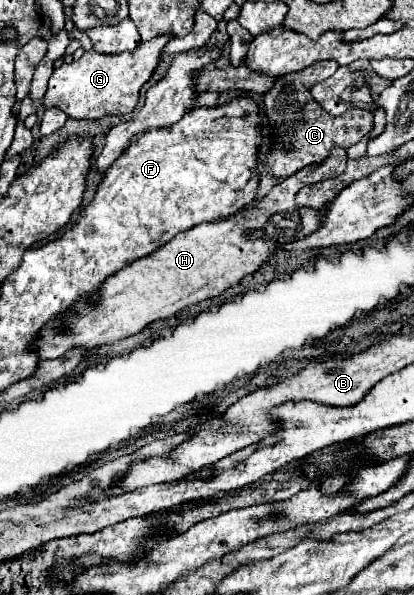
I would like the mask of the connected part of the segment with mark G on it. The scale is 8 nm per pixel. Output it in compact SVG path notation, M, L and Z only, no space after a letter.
M158 36L150 42L140 42L134 52L122 52L118 56L102 56L98 52L86 52L80 60L62 64L48 80L44 94L44 108L60 108L76 120L96 120L106 114L128 114L138 102L138 92L146 84L158 64L158 56L170 36Z

